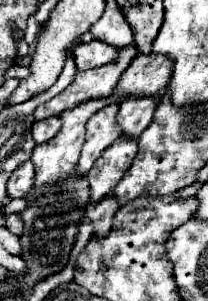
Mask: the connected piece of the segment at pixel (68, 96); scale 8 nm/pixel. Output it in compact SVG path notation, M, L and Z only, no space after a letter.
M134 44L124 46L118 50L120 56L116 62L108 64L108 66L100 66L94 70L84 70L78 72L74 82L60 92L58 96L54 96L52 100L48 100L46 104L40 104L34 110L34 120L42 120L42 118L50 118L50 116L58 116L64 110L76 108L84 102L90 100L100 100L100 98L108 98L120 78L120 74L128 68L128 64L134 60L134 56L138 54Z

